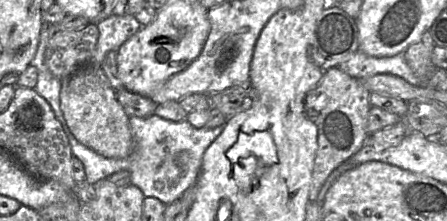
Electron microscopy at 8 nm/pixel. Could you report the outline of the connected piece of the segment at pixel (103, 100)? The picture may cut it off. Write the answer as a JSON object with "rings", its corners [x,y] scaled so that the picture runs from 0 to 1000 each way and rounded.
{"rings":[[[217,294],[188,303],[139,367],[134,489],[152,579],[186,656],[237,715],[280,715],[302,679],[289,529],[260,448],[228,308]]]}

